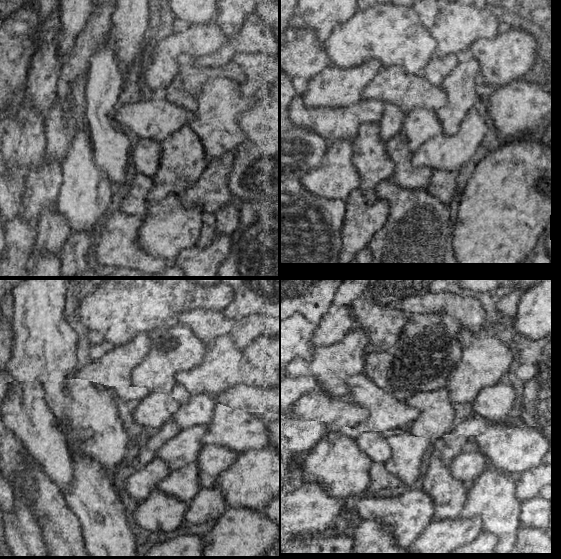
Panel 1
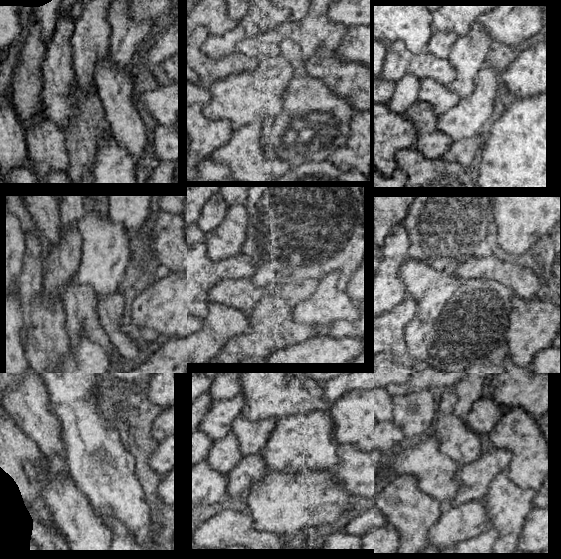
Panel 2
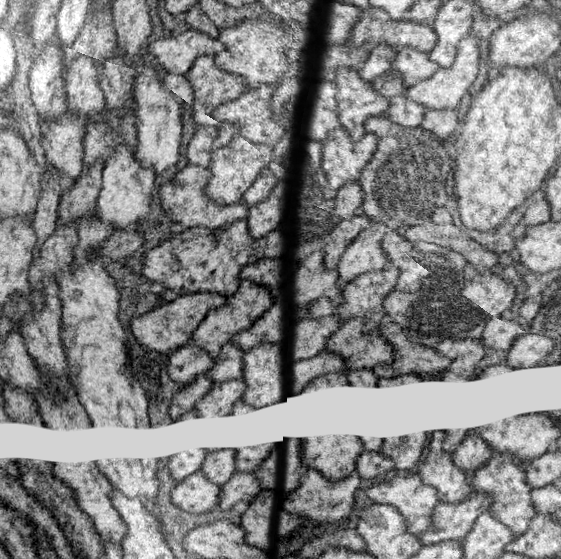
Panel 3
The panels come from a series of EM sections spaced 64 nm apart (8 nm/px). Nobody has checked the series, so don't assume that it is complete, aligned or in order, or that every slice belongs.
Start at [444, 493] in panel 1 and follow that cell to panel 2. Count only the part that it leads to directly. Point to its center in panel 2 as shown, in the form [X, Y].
[464, 445]

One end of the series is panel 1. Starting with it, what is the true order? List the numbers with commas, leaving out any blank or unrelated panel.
1, 3, 2

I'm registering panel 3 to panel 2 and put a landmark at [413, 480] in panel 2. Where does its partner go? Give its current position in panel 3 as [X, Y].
[400, 506]

